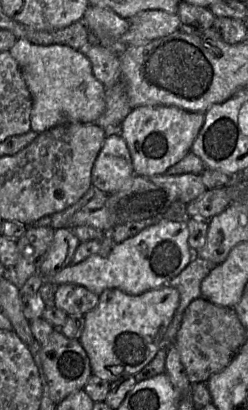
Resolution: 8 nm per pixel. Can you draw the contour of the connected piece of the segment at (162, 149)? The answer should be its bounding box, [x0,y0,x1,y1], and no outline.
[120,106,205,176]

